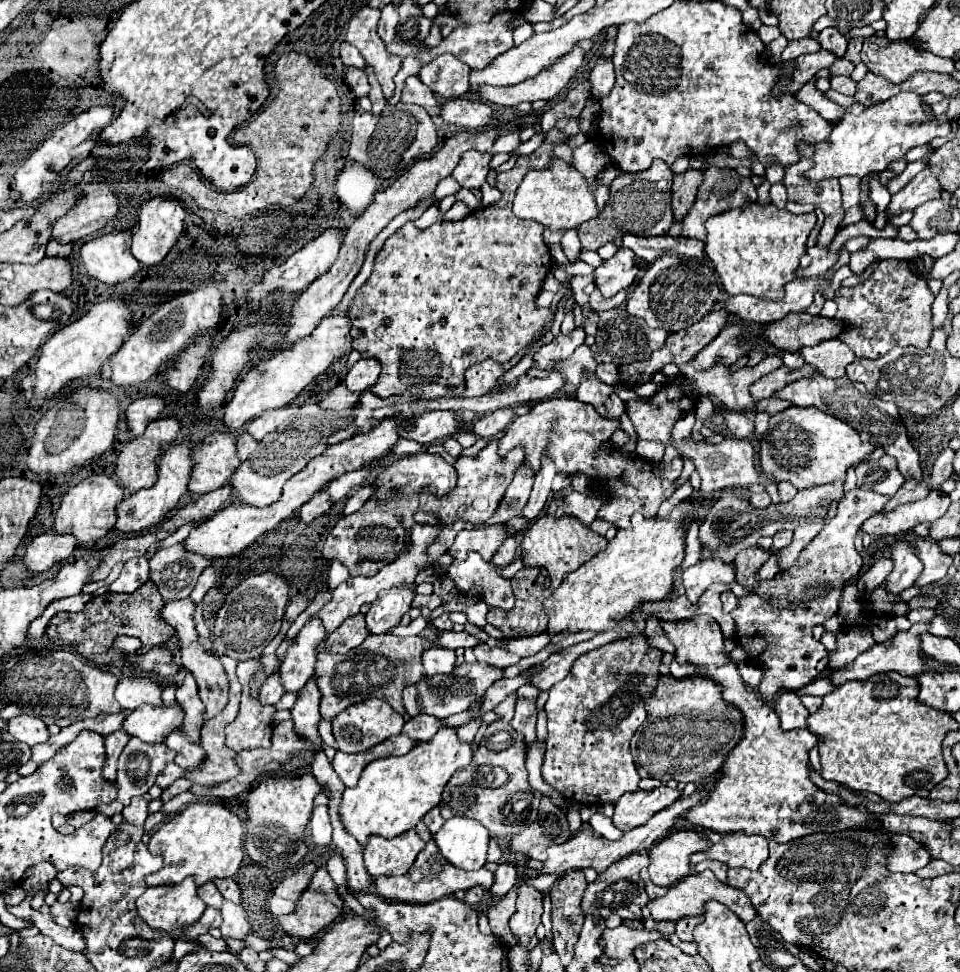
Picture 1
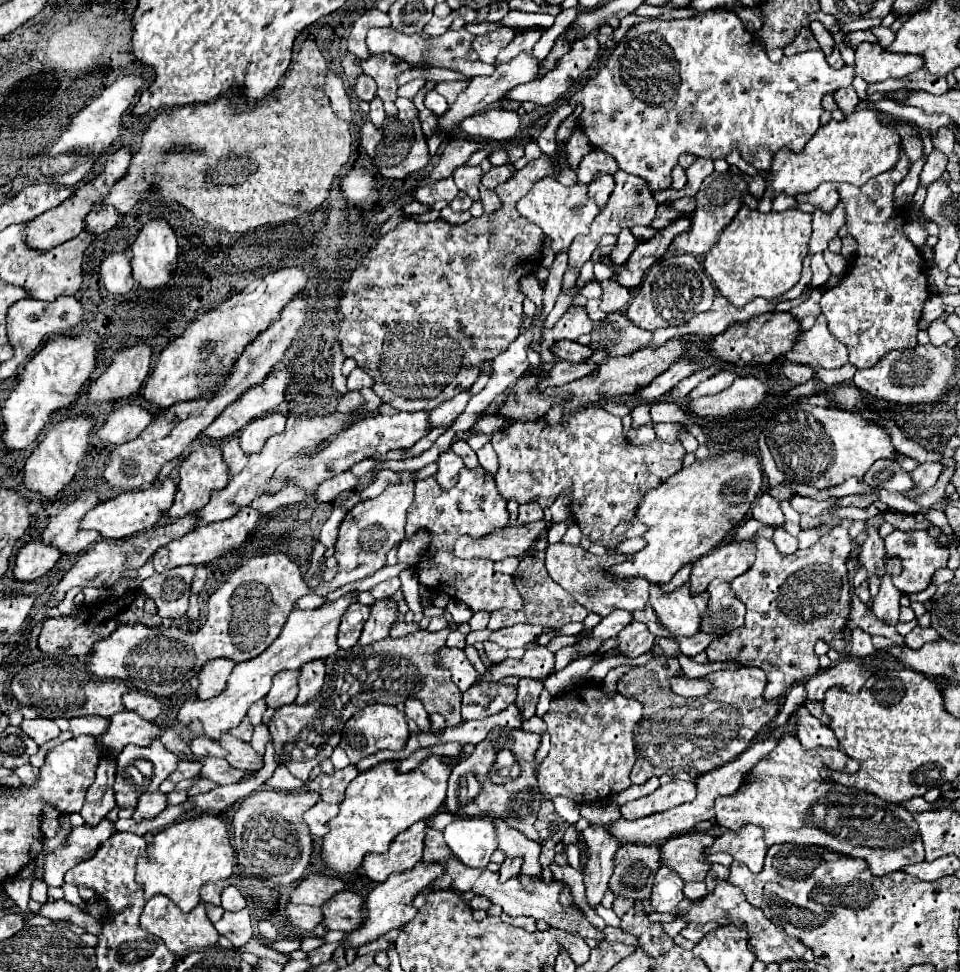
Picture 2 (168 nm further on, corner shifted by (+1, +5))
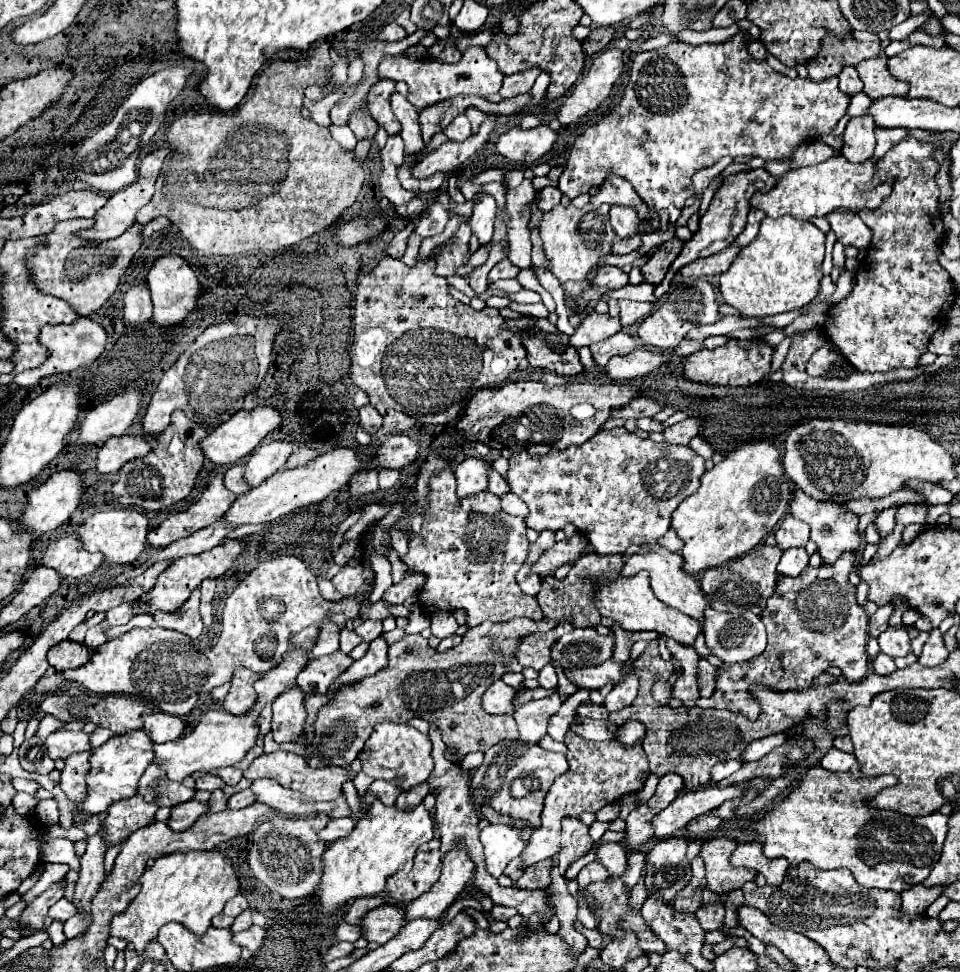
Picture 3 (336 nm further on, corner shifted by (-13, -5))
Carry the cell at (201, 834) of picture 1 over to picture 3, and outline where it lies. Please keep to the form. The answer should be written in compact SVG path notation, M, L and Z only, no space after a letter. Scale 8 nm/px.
M214 849L214 851L188 851L184 853L170 853L164 855L160 859L154 861L152 867L148 867L142 877L138 879L140 883L140 893L138 897L128 905L128 909L124 913L118 913L112 917L112 935L114 937L122 937L126 941L130 941L134 945L134 949L142 955L146 945L150 941L154 941L158 937L158 931L162 925L176 921L182 923L186 929L190 929L194 935L204 935L206 929L212 925L212 917L222 913L224 905L238 895L238 879L234 873L232 863L224 857L222 851Z

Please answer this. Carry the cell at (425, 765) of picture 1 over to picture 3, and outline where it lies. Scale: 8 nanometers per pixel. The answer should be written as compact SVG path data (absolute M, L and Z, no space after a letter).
M378 799L370 807L370 817L362 817L360 823L346 839L332 843L324 855L324 875L320 879L320 905L326 917L340 911L346 903L360 897L374 897L384 891L388 877L398 871L410 871L416 849L434 837L432 813L424 805L414 807L412 813L400 811L394 805L384 807Z

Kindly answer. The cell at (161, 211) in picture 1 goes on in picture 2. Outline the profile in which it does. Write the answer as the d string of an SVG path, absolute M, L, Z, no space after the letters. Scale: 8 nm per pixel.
M150 219L148 223L144 223L132 245L132 275L138 281L138 285L146 289L164 287L170 281L170 273L176 267L174 255L178 255L178 241L170 223L166 219Z

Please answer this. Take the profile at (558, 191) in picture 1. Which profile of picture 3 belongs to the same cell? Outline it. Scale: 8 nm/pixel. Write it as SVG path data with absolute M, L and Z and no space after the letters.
M592 203L582 209L574 205L556 205L552 211L544 213L540 223L540 237L544 241L544 253L548 261L548 269L560 283L566 281L584 281L592 269L600 265L600 257L612 253L612 243L616 241L616 233L608 221L608 205L594 207Z

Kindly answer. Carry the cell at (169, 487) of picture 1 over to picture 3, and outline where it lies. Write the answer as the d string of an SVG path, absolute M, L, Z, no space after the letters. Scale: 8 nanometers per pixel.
M118 509L118 511L100 511L88 517L78 527L78 539L84 545L86 551L100 551L104 555L104 561L110 565L130 565L134 563L144 545L148 535L148 517L136 509Z

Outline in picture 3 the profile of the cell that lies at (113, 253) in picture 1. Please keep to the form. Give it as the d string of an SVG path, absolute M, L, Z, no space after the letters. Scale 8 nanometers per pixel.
M146 283L132 285L124 293L124 321L130 325L140 325L152 319L152 299Z

